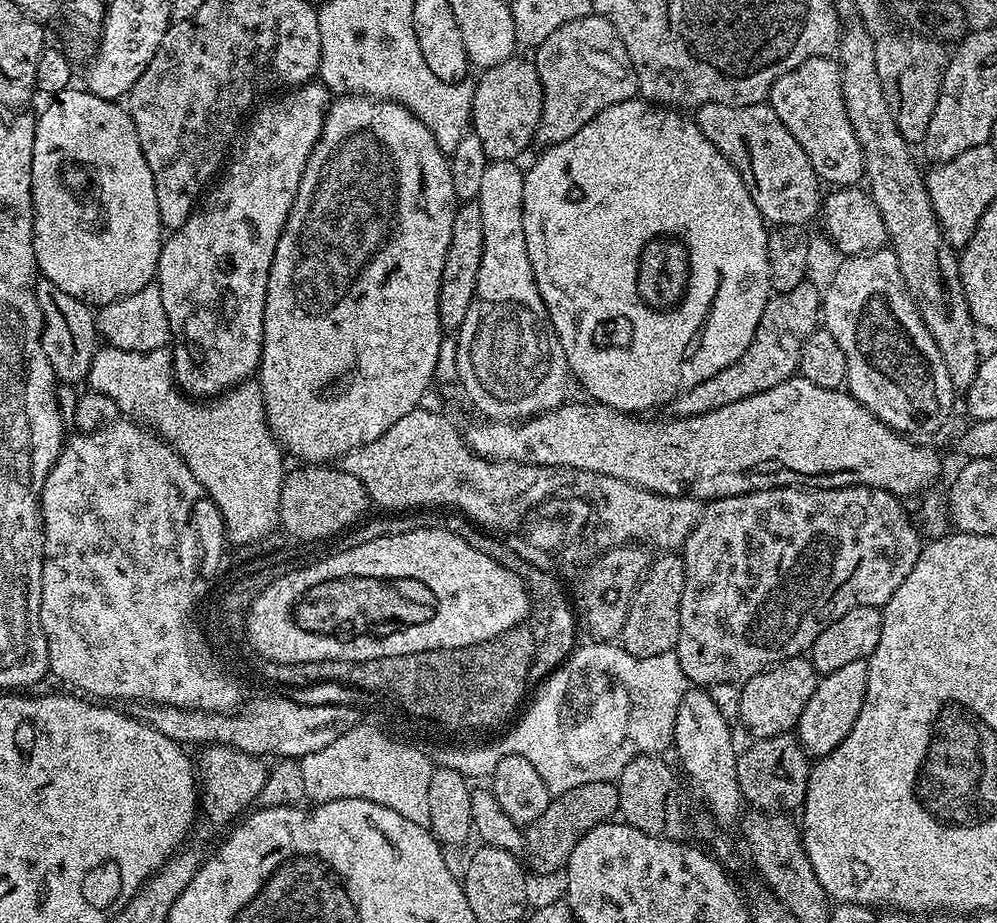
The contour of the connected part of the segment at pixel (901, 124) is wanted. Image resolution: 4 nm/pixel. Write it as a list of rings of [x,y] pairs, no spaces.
[[[881,35],[876,41],[874,62],[878,62],[878,78],[882,78],[886,102],[890,110],[896,113],[896,125],[902,138],[909,142],[920,142],[926,130],[930,130],[930,118],[934,115],[934,106],[938,106],[938,94],[950,52],[941,41],[930,36],[904,35],[908,36]]]

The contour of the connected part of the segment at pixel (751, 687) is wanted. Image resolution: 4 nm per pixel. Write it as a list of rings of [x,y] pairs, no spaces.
[[[801,654],[746,681],[739,689],[740,720],[749,732],[749,737],[761,740],[783,732],[792,732],[802,718],[802,710],[806,710],[806,702],[810,702],[810,694],[814,694],[817,679],[818,673],[811,659]]]

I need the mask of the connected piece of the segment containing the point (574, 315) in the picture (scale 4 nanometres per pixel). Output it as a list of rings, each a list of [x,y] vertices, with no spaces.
[[[643,98],[606,106],[606,110],[590,118],[574,138],[547,145],[541,151],[544,153],[533,162],[532,169],[524,172],[522,226],[525,227],[526,250],[533,268],[533,280],[549,312],[549,322],[565,351],[568,371],[595,403],[625,414],[644,414],[647,408],[671,405],[672,400],[690,390],[690,386],[698,386],[706,382],[706,378],[714,378],[718,370],[726,370],[726,366],[738,362],[738,358],[746,354],[754,330],[758,330],[758,318],[762,318],[762,310],[766,310],[772,292],[768,269],[769,229],[764,216],[758,206],[754,206],[754,198],[750,198],[750,190],[746,190],[738,170],[734,170],[714,142],[702,134],[695,119],[688,117],[687,120],[684,116],[687,115],[683,111],[669,110]]]

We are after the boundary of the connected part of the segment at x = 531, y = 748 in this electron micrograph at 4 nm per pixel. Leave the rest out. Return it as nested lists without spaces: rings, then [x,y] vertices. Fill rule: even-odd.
[[[616,642],[587,643],[581,648],[579,645],[560,667],[539,685],[540,693],[533,698],[528,709],[523,709],[524,717],[520,716],[507,729],[509,732],[501,740],[484,744],[481,748],[440,748],[436,756],[434,752],[435,763],[441,768],[458,770],[458,774],[469,778],[488,778],[498,766],[498,762],[502,762],[502,758],[521,756],[534,765],[534,770],[538,770],[542,782],[546,782],[546,790],[553,796],[561,796],[566,794],[566,790],[574,790],[574,786],[582,786],[586,782],[615,782],[634,757],[663,753],[663,748],[672,744],[674,718],[678,714],[682,698],[690,690],[690,682],[686,674],[682,674],[678,658],[669,654],[655,660],[639,660]],[[639,728],[640,741],[636,744],[635,736]]]

